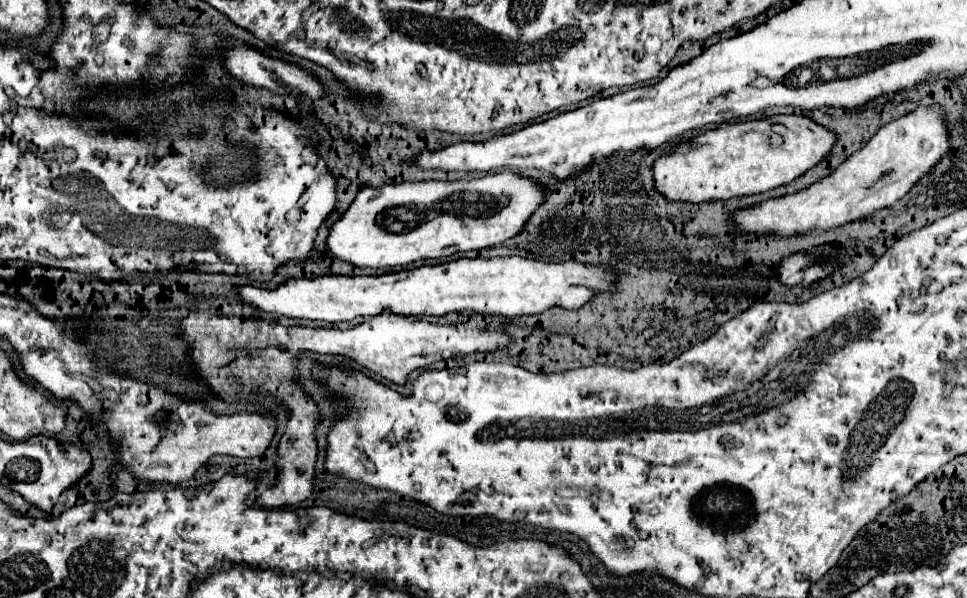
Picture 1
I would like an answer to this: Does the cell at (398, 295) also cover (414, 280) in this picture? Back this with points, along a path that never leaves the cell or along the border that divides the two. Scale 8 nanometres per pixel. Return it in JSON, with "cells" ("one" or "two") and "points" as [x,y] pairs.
{"cells":"one","points":[[403,284]]}

